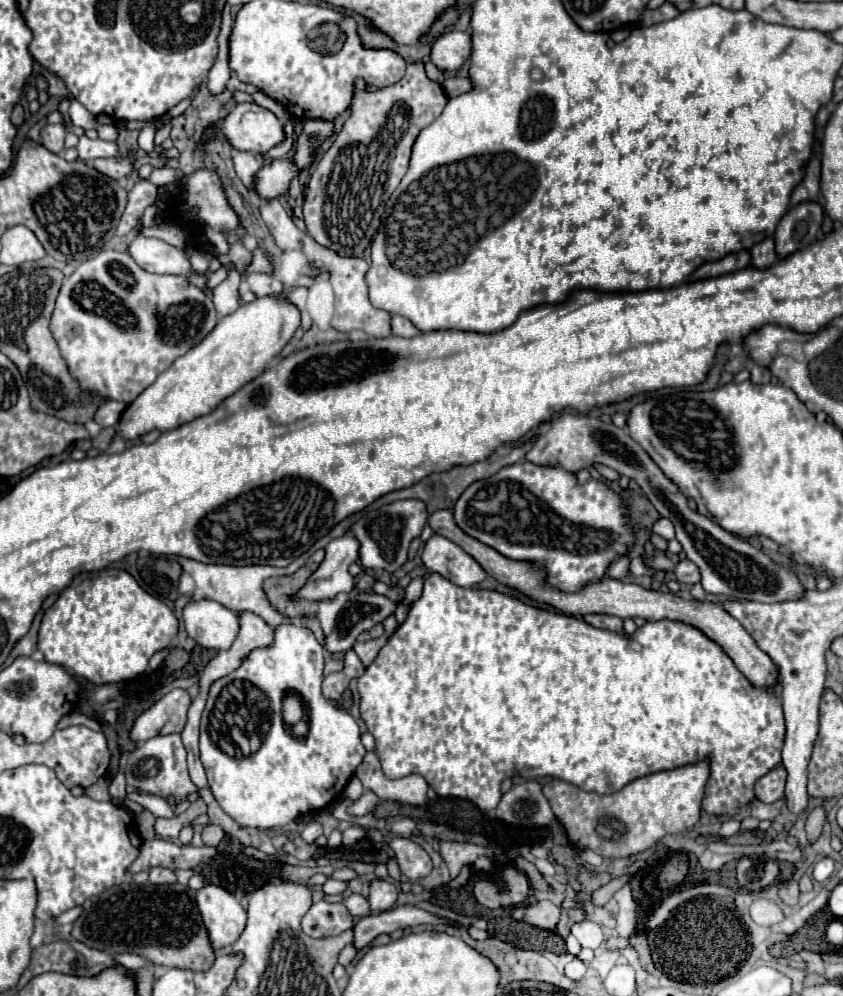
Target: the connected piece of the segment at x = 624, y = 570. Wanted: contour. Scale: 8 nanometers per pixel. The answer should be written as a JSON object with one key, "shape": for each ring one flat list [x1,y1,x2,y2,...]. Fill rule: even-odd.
{"shape":[[620,557,610,564,607,575,611,578,622,579,628,575,629,564,630,559,628,557]]}

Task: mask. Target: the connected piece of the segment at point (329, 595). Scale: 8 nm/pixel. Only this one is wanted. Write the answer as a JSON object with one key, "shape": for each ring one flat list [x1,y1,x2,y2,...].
{"shape":[[345,534,335,538,325,548,325,558,319,568,307,578,303,588,291,600,333,600,337,594,349,594,355,586,355,578,349,574,349,566,359,558,359,542]]}

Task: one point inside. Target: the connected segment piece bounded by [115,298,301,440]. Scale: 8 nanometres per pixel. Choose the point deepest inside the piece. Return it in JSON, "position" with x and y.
{"position":[242,344]}

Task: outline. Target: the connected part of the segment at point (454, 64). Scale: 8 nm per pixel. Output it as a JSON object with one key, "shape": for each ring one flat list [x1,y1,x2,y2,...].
{"shape":[[445,32,439,36,431,48,431,62,441,72,453,72,463,66,471,54,471,36,469,32]]}

